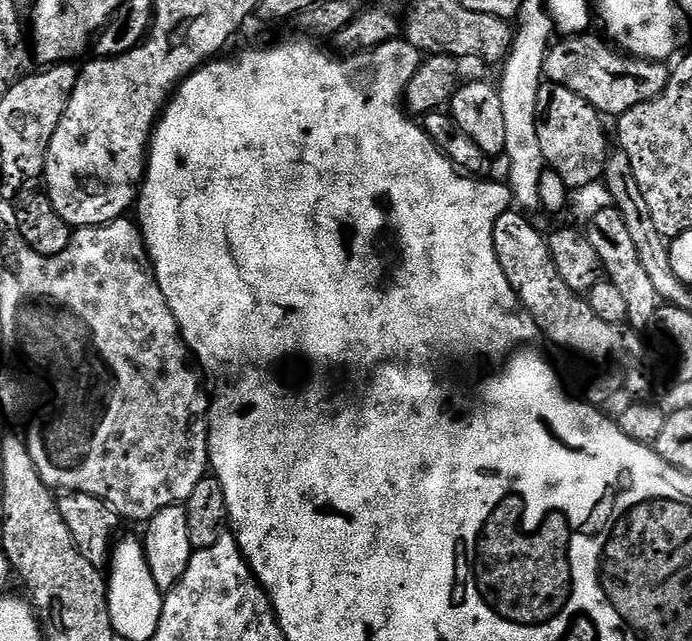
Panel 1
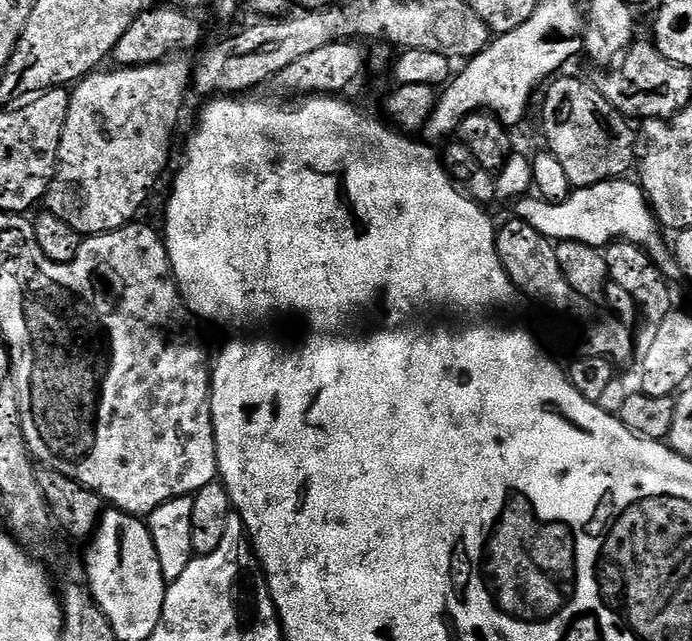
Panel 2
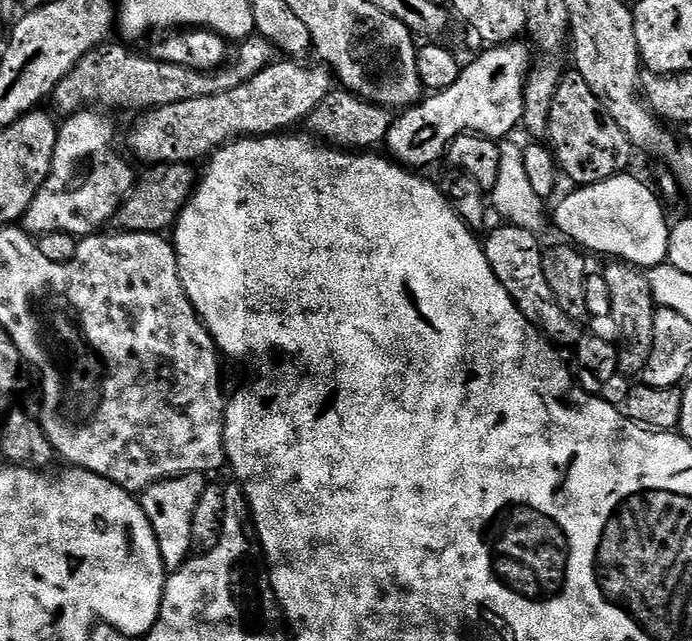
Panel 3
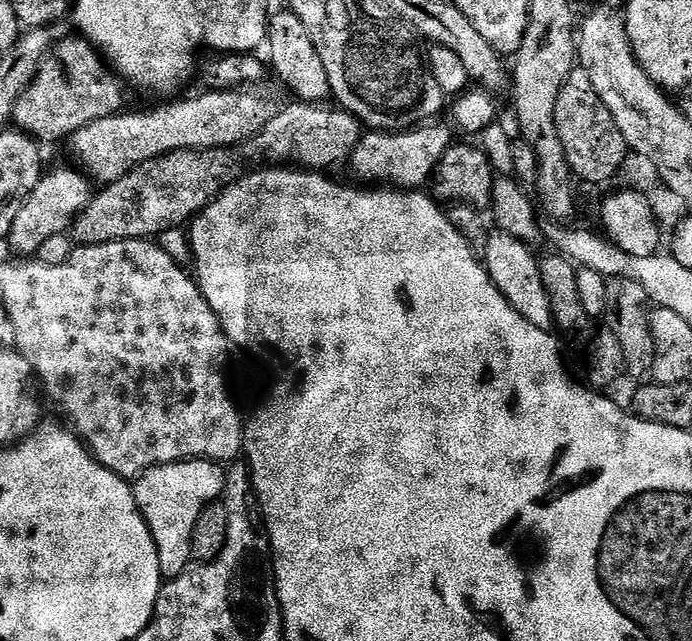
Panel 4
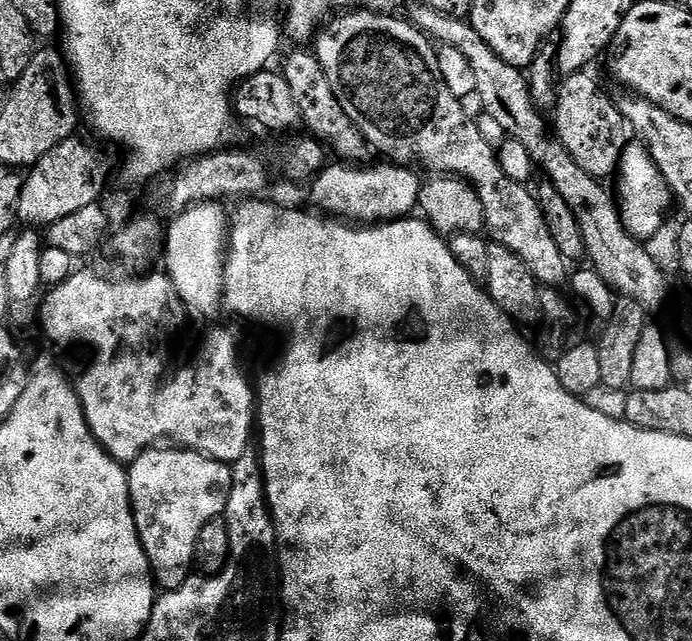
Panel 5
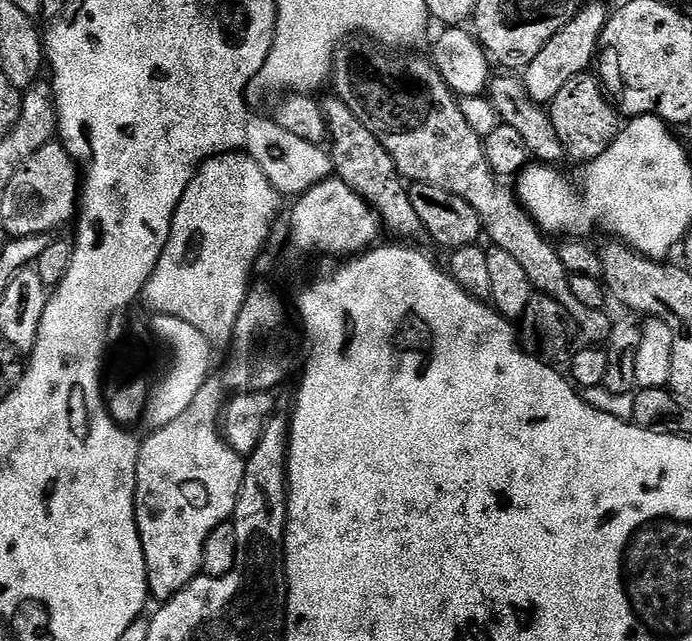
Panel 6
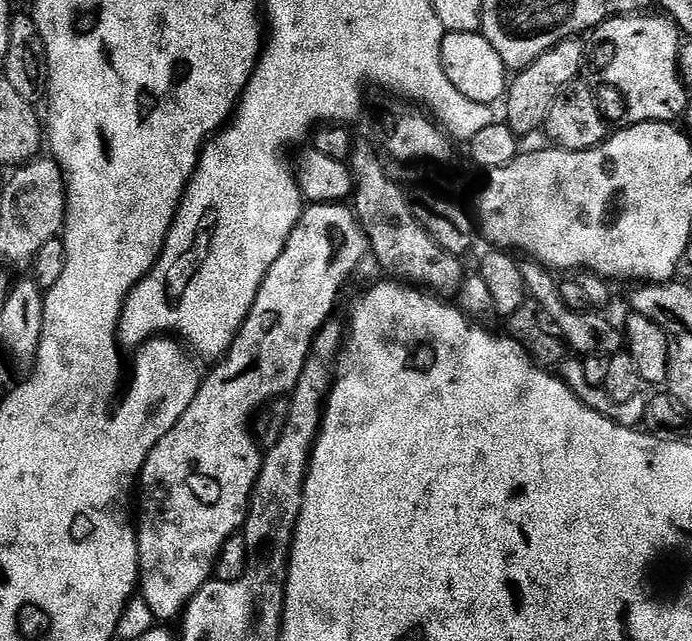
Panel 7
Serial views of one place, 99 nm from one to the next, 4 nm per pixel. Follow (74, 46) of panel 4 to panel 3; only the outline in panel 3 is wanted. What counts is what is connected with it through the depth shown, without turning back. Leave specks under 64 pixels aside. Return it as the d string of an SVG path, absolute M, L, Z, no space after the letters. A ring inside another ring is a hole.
M253 34L247 40L239 41L231 53L230 59L223 68L214 72L190 70L190 66L174 66L170 62L158 62L147 55L135 56L123 43L101 46L87 52L70 70L66 78L58 82L50 97L61 117L67 118L81 110L92 110L99 106L104 110L112 108L140 108L151 110L170 106L174 102L190 102L190 98L206 98L214 94L226 94L226 90L234 90L242 86L242 82L250 82L258 70L273 63L274 49L272 43L259 34Z

